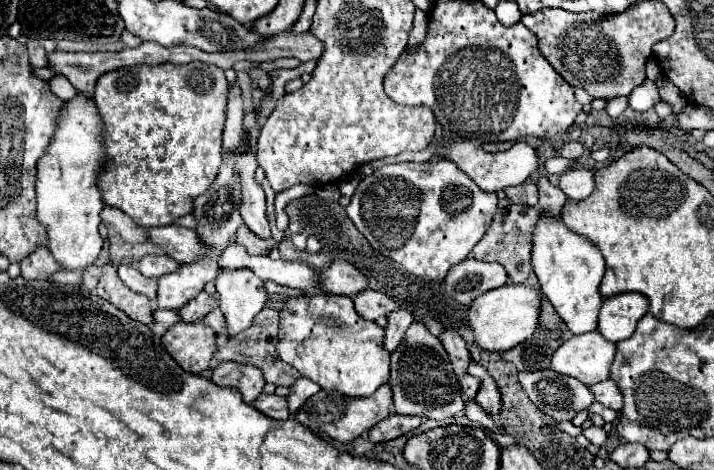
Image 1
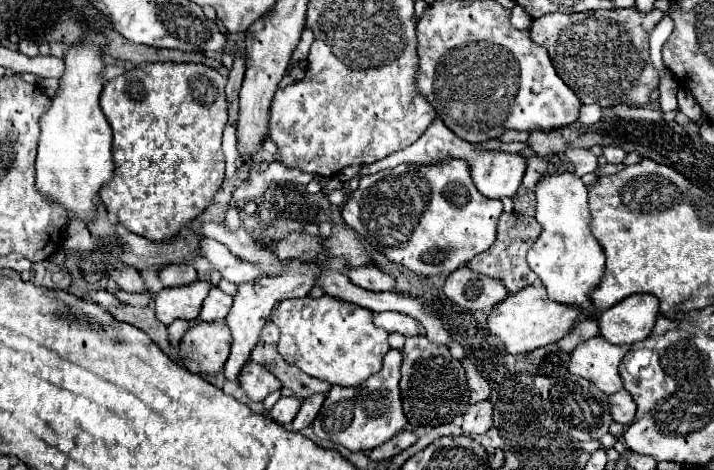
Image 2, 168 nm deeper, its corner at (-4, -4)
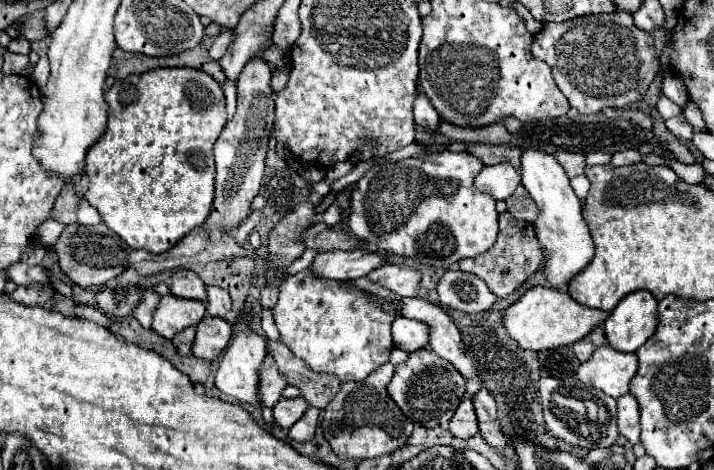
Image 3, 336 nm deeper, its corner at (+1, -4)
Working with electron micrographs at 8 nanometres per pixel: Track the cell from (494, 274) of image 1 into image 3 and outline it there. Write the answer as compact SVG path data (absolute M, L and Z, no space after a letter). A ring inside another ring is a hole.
M447 270L437 284L437 294L443 306L461 310L465 314L485 312L497 302L497 296L489 292L481 278L461 270Z

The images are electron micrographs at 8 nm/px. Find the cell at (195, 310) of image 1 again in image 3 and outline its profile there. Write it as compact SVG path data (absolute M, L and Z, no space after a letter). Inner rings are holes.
M207 286L207 314L225 318L231 312L231 296L219 286Z

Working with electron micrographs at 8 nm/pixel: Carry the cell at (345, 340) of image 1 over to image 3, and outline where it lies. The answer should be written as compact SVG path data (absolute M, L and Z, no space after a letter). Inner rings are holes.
M309 268L287 276L279 302L273 308L273 318L281 342L297 358L305 360L317 372L337 374L341 382L365 380L373 370L389 362L393 350L391 324L397 318L395 312L383 310L355 286L345 290L343 282L313 276Z

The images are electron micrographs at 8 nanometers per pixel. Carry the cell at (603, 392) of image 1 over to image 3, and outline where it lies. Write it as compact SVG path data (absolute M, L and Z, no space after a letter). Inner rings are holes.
M625 394L619 400L619 410L617 410L617 426L621 436L625 436L631 444L639 442L639 404L633 394Z

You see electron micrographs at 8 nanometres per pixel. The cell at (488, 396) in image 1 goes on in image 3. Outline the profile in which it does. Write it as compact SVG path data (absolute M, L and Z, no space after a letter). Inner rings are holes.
M465 396L455 410L451 422L449 422L449 432L457 438L471 438L477 434L477 416L473 410L473 402L469 396Z

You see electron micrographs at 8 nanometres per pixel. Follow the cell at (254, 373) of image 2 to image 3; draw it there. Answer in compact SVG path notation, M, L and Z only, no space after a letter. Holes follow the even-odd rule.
M267 356L263 362L263 368L261 368L261 384L259 384L261 402L265 406L273 408L277 404L277 400L281 398L281 392L285 386L287 386L285 376L279 374L275 360L271 356Z

